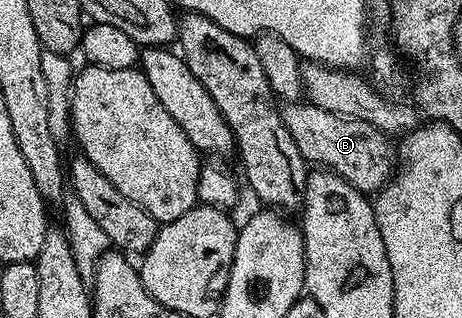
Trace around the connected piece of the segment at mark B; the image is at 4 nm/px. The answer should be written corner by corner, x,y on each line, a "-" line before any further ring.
290,101
281,108
284,125
292,133
292,141
296,141
296,149
306,158
307,164
318,169
335,171
348,185
352,185
357,191
363,193
377,193
390,182
396,171
396,147
391,136
374,128
365,120
350,119
330,113
326,109
318,108
309,101

